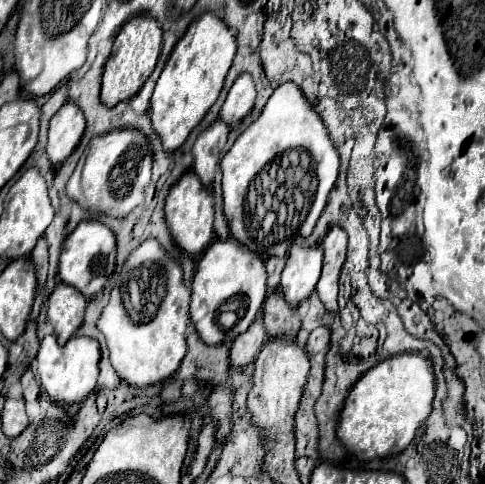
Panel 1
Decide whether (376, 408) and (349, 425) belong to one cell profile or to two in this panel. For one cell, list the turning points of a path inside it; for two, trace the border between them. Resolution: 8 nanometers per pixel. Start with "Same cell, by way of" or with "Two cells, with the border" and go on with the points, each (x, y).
Same cell, by way of (362, 415)

